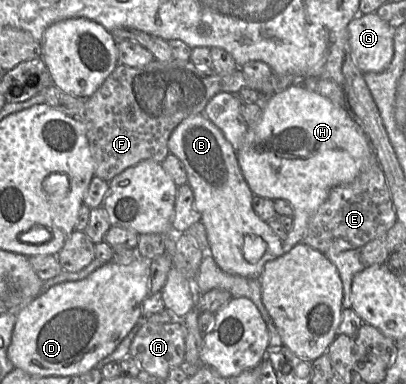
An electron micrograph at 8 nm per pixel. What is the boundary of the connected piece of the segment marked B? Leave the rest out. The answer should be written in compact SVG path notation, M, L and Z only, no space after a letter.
M204 114L183 120L171 133L168 149L184 165L195 208L201 214L208 240L204 256L211 255L228 274L259 279L265 264L284 251L282 241L252 208L254 194L240 169L237 151Z

